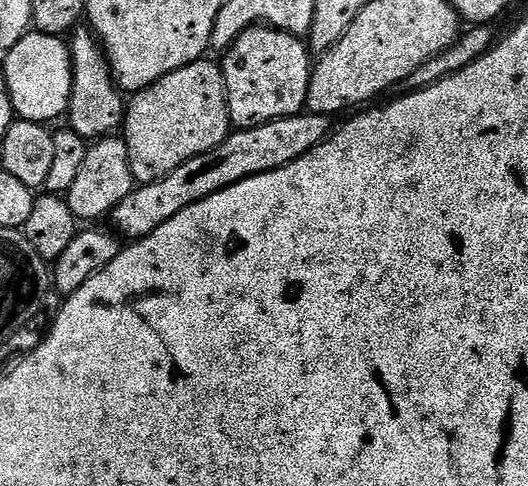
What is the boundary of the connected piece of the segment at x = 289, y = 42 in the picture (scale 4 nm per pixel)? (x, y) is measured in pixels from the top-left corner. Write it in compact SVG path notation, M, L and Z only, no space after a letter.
M253 26L230 50L224 51L225 62L220 63L225 77L225 98L229 102L229 121L237 130L259 128L280 118L289 118L302 113L307 106L309 76L311 73L311 51L298 35L276 30L273 26Z

